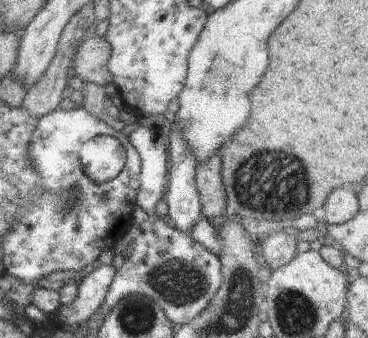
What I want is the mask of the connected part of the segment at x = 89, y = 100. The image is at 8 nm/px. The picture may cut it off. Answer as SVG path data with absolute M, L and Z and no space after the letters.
M84 81L81 92L83 94L82 107L92 116L109 124L114 130L124 130L125 124L118 115L119 110L114 106L103 87Z

